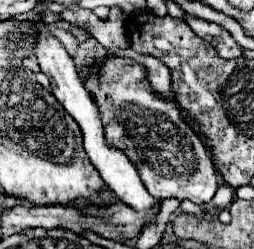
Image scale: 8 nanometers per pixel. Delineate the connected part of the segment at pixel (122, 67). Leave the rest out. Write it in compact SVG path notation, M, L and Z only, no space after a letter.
M118 58L102 60L102 64L98 64L98 74L86 76L84 84L102 112L106 138L126 152L154 198L176 196L188 198L194 204L208 204L214 198L218 182L210 154L182 120L180 112L170 108L150 84L146 84L146 70L140 64Z

